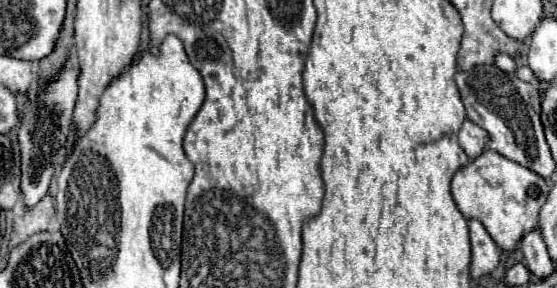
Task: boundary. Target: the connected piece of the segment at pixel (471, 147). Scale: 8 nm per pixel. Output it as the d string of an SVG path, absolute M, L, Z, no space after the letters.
M465 120L459 130L459 146L467 152L469 158L477 158L485 150L487 138L489 138L487 132L473 124L471 120Z

